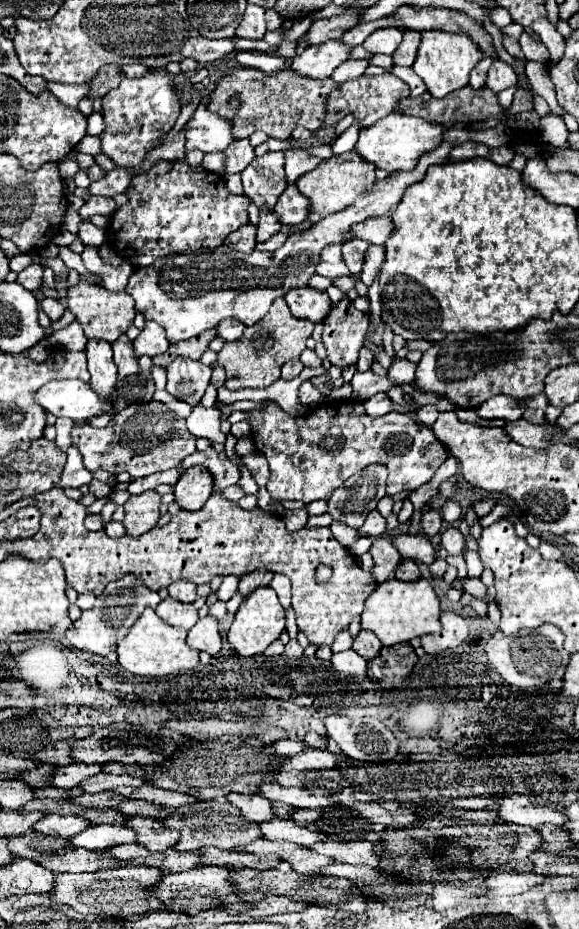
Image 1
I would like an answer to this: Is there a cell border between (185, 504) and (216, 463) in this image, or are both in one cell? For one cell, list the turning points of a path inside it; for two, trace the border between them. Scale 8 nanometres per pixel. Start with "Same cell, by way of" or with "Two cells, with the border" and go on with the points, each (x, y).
Two cells, with the border (185, 469), (191, 468), (195, 465), (205, 466), (210, 471), (210, 474), (212, 474), (214, 484), (217, 489)

